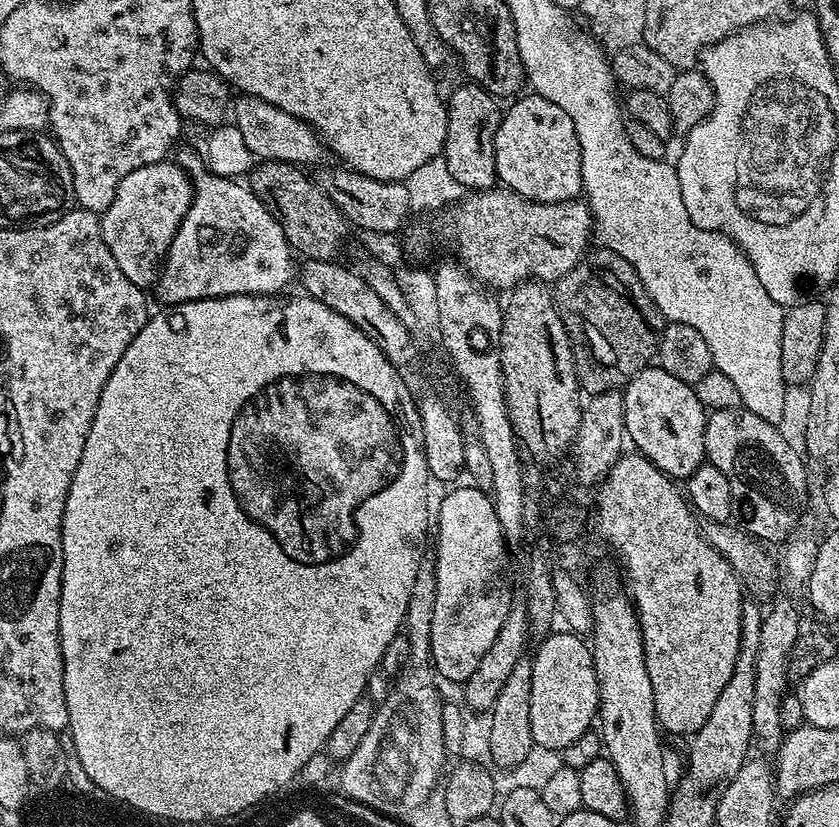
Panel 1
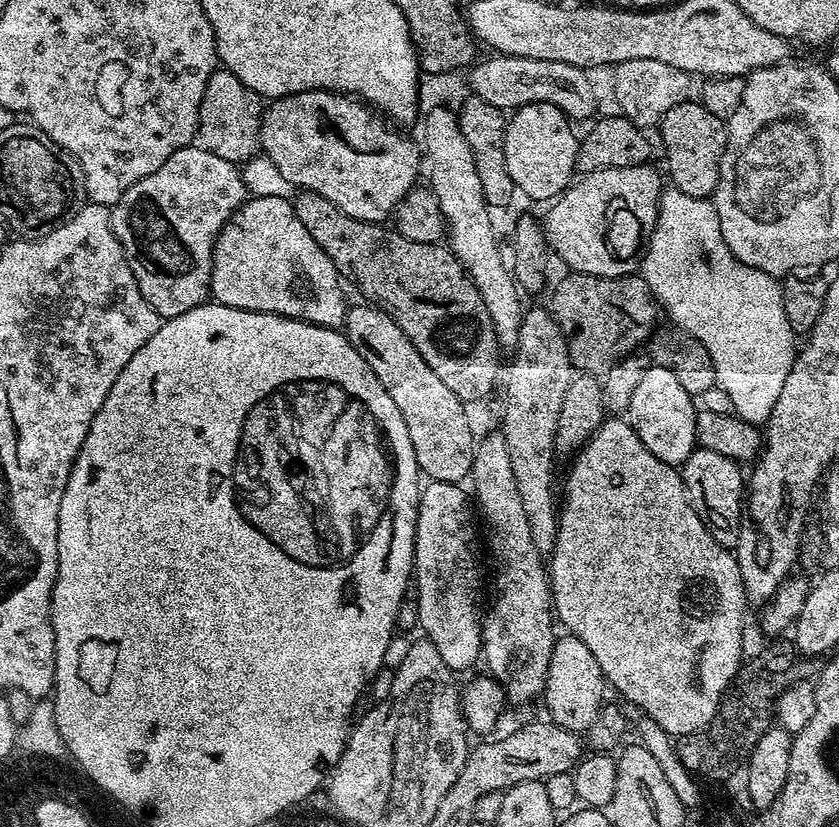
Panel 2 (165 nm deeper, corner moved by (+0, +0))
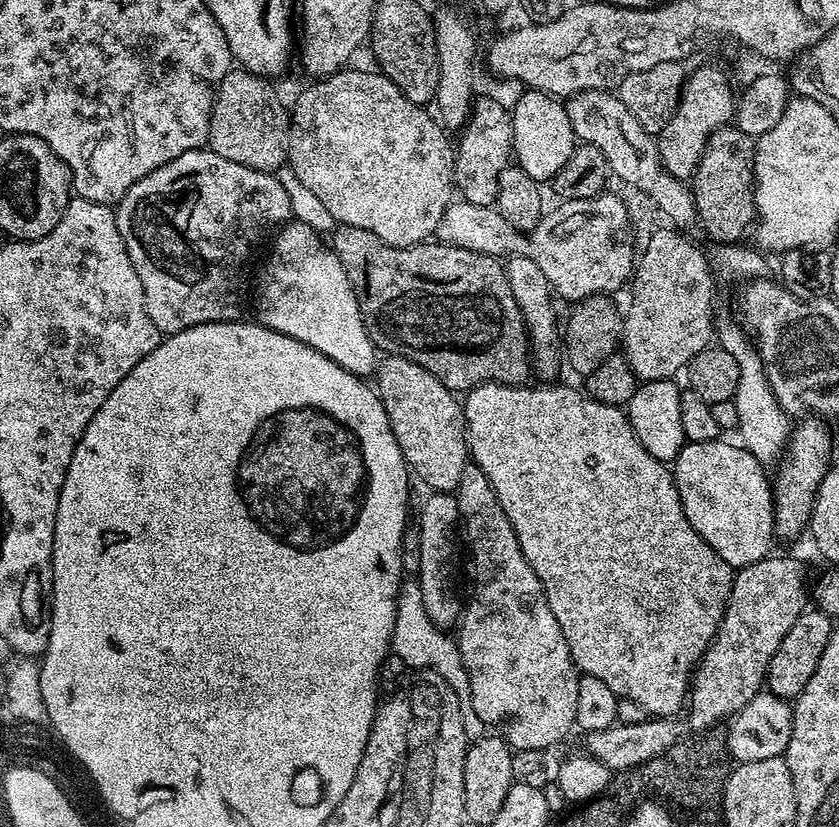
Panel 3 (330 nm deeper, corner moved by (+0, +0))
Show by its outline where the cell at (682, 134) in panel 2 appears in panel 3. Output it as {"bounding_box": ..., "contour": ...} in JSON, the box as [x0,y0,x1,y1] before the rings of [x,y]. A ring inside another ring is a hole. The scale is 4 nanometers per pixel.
{"bounding_box":[690,126,756,244],"contour":[[[725,126],[712,133],[706,142],[702,158],[690,181],[693,201],[696,203],[697,217],[704,220],[704,228],[713,236],[713,241],[722,244],[735,244],[743,241],[755,225],[756,193],[752,179],[753,137],[742,129]]]}

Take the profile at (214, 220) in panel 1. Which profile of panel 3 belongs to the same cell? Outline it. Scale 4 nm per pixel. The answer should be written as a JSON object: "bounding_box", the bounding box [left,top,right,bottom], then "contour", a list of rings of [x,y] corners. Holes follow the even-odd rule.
{"bounding_box":[255,218,378,378],"contour":[[[295,218],[275,236],[272,253],[256,288],[255,319],[318,350],[346,371],[361,378],[371,377],[378,367],[378,349],[368,336],[360,303],[336,253],[325,241],[324,244],[320,241],[321,233]]]}

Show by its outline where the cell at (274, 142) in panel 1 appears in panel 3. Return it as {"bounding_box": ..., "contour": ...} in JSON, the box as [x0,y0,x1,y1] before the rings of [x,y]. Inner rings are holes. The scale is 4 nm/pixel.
{"bounding_box":[287,70,456,248],"contour":[[[371,70],[372,72],[348,71],[333,72],[331,76],[317,79],[297,98],[296,105],[291,105],[287,163],[298,180],[306,186],[306,190],[313,192],[322,201],[322,206],[326,206],[326,210],[330,210],[333,221],[337,225],[358,226],[358,230],[370,230],[370,234],[378,234],[378,238],[382,238],[382,242],[386,242],[390,246],[413,248],[415,244],[425,243],[435,233],[442,220],[442,214],[448,209],[448,205],[453,203],[456,170],[453,141],[451,139],[448,141],[449,133],[427,107],[410,102],[410,98],[406,98],[402,94],[402,90],[398,90],[398,86],[394,82],[390,82],[390,78],[386,78],[383,72],[379,70]]]}

